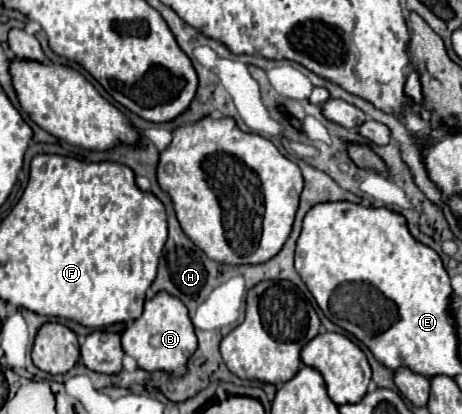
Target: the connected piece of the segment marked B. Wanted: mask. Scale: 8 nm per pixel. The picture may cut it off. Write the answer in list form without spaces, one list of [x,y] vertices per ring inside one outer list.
[[[156,293],[152,299],[144,303],[144,313],[124,329],[122,349],[126,355],[136,359],[140,369],[162,369],[172,375],[182,375],[186,371],[188,357],[196,349],[194,325],[188,317],[186,305],[170,293]]]

